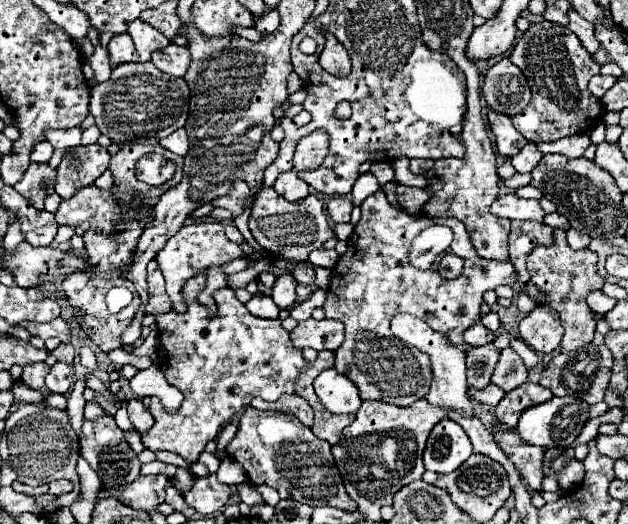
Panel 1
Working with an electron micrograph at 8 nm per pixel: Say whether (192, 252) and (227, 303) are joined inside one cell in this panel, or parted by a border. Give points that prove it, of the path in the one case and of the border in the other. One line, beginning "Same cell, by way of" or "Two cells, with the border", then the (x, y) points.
Two cells, with the border (212, 316), (215, 316), (218, 310), (217, 303), (214, 299), (214, 293), (218, 292), (220, 289), (228, 287)

